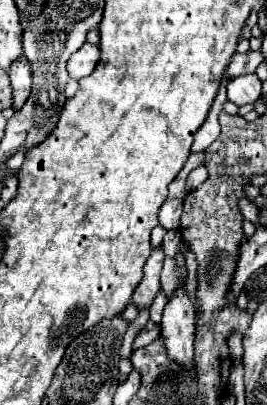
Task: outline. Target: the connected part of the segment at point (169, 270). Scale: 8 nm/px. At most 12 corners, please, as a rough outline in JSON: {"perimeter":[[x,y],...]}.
{"perimeter":[[174,258],[164,260],[160,288],[172,298],[184,284]]}

